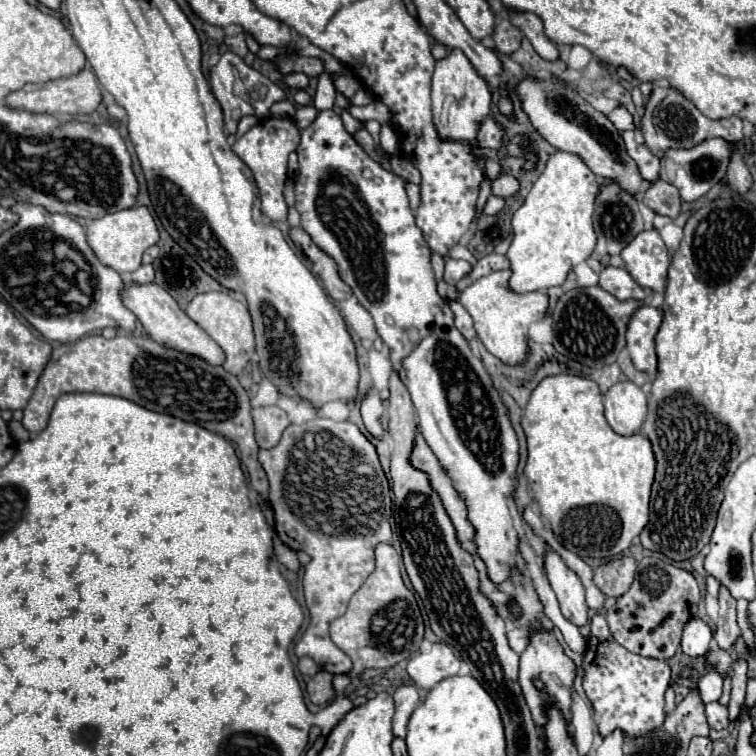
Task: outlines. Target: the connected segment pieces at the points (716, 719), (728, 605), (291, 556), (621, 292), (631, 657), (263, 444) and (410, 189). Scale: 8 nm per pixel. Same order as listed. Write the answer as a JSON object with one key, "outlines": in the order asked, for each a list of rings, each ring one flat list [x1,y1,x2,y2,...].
{"outlines":[[[708,703,705,705,705,715,708,725,712,729,726,729,728,727,728,715,726,715,726,707,722,707,720,703]],[[720,585,718,605,720,605,720,617,716,623,714,639,720,649,728,651,740,637,740,627,736,623,736,599,730,595,730,591,724,585]],[[274,537,274,553,276,553,276,557,278,557,278,561,280,561,282,565,286,565,290,571,298,573,300,561,298,561,298,557,296,557,296,551,292,551,290,547,286,547,278,537]],[[606,267,600,273,600,287,620,301,628,301,628,299,642,301,646,297,646,291,630,277,630,273,618,267]],[[594,615,590,619,590,635,586,637,584,657,592,659,582,659,582,685,588,699,592,701,602,737,608,737,612,731,620,729,628,737,636,739,662,725,662,721,666,719,664,693,672,683,670,667,664,659,642,657,626,651,612,639,604,615]],[[258,407,252,409,254,425,256,425,256,441,260,449,272,449,278,445,282,431,290,425,286,411,280,407]],[[406,181,406,193,408,193,408,199,410,199,410,209,416,211,418,209,418,203,420,203,420,187]]]}

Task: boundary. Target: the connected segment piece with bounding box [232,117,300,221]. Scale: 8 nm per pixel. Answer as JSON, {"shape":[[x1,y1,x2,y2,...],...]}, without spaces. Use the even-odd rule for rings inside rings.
{"shape":[[268,117,254,125,246,135,242,135,234,145,232,151,250,167,260,199,262,199,262,213,270,217,272,221,286,221,288,219,288,205,284,201,284,185,286,185,286,167,288,167,288,155,296,151,300,143,300,129,296,123,288,117]]}

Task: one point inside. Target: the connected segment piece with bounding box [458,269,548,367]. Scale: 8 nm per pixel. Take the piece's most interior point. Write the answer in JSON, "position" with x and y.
{"position":[501,316]}

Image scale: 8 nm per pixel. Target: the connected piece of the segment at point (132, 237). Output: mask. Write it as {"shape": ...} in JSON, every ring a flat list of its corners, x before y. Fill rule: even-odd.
{"shape":[[144,205,122,209,116,213,108,213,100,219,90,221,86,227,86,237,88,237,90,247,98,255,98,259,122,275,136,271,140,267,140,259,142,259,144,251,160,241,158,227,156,227,148,207,144,207]]}

